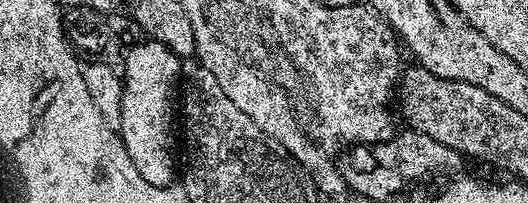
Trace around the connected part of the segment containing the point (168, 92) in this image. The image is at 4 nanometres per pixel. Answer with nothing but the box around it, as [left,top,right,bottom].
[120,39,184,185]

